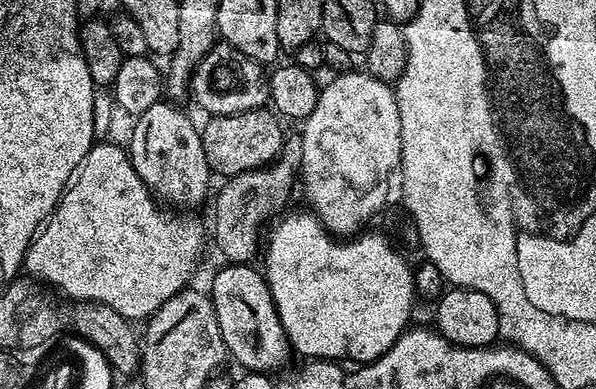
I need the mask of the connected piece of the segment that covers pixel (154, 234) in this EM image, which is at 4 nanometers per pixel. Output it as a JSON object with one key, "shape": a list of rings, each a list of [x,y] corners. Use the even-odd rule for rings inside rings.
{"shape":[[[108,141],[93,142],[52,216],[36,232],[24,254],[23,270],[41,284],[57,287],[77,304],[110,305],[110,309],[122,313],[129,321],[147,321],[170,297],[189,286],[192,274],[206,255],[204,223],[196,213],[181,213],[161,206],[142,177],[138,177],[127,150],[121,144],[119,147],[116,143],[104,142]]]}

